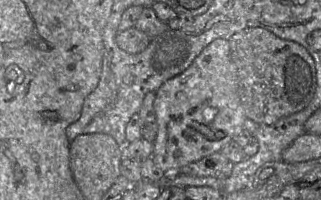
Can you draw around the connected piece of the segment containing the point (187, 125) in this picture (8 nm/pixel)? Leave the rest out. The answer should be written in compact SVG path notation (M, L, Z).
M218 38L209 43L200 54L192 61L190 66L179 75L165 81L155 92L154 109L156 113L158 131L153 142L152 159L155 164L165 173L178 173L182 167L196 162L204 157L219 152L226 144L232 142L233 137L240 135L244 131L246 116L239 97L238 72L236 65L232 61L229 40Z

